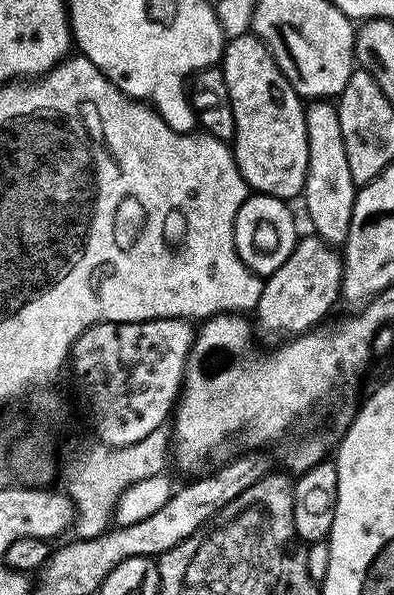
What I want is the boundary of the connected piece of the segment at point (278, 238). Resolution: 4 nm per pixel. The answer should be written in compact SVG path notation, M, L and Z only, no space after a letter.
M251 194L240 205L234 218L234 244L240 261L249 271L260 276L271 275L288 261L292 249L300 238L300 230L294 224L294 215L290 212L291 204L285 199L277 199L271 195Z

